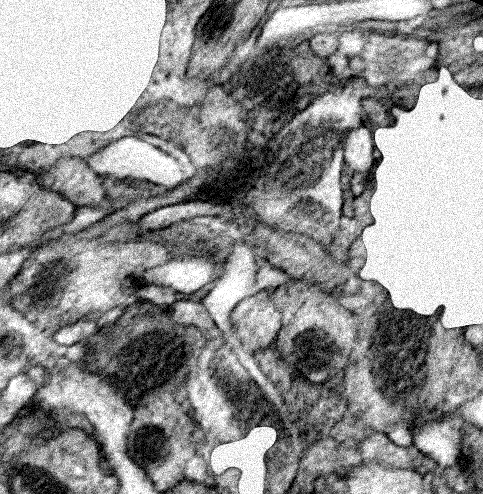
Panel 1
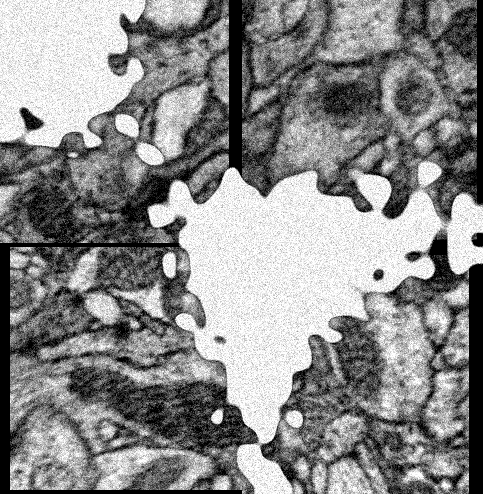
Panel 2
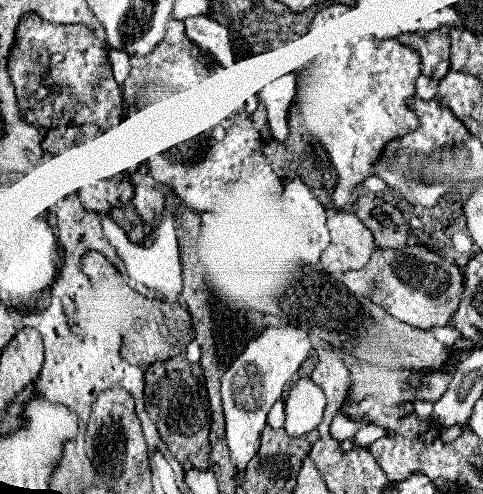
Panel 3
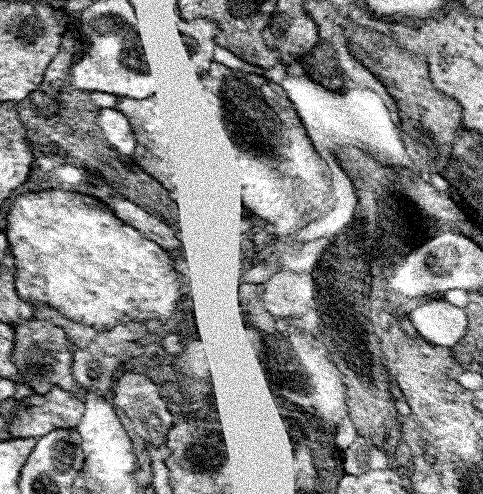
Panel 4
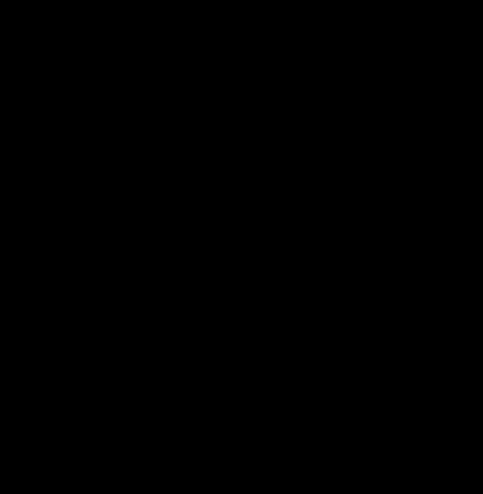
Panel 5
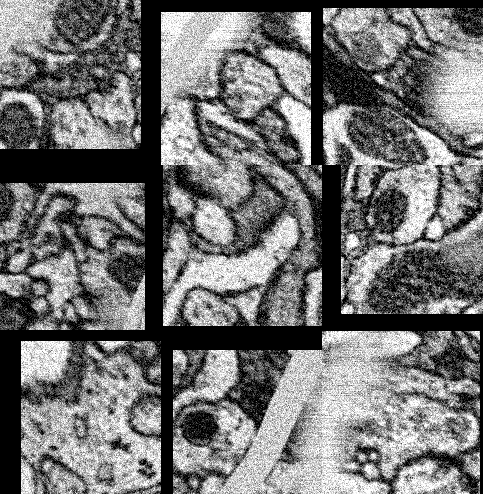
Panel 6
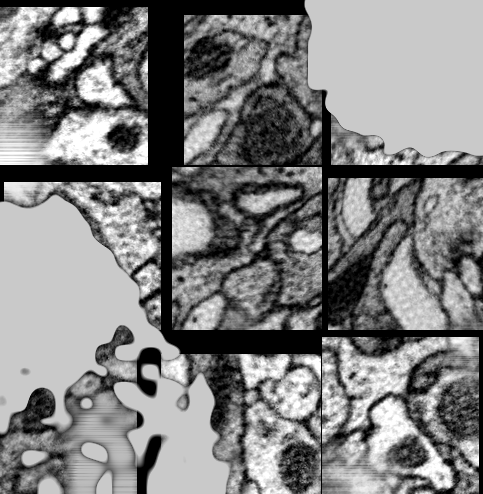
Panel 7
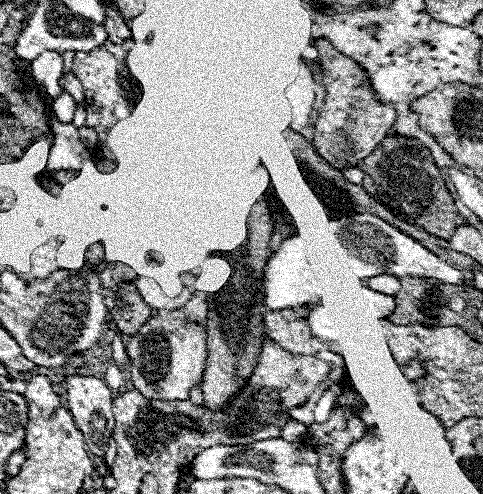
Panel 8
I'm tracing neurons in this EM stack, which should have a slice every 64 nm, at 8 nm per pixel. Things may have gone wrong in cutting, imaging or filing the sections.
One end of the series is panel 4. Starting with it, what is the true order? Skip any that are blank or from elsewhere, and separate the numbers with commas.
4, 3, 8, 7, 6, 1, 2

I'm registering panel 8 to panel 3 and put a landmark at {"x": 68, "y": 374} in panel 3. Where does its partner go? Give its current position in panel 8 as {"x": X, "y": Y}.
{"x": 447, "y": 47}

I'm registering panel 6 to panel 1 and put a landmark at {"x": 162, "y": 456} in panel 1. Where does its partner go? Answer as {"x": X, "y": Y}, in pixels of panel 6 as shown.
{"x": 192, "y": 441}

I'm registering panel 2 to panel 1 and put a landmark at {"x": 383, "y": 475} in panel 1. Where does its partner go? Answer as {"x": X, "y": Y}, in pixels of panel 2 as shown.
{"x": 337, "y": 481}

